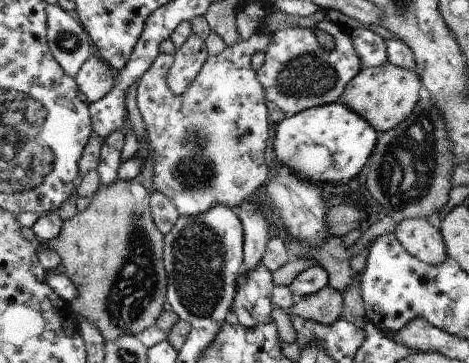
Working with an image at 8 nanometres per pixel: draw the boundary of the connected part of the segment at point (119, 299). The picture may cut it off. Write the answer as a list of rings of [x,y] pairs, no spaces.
[[[149,157],[149,161],[147,161],[147,163],[145,161],[143,162],[142,169],[143,173],[139,173],[139,177],[134,177],[129,181],[115,179],[111,185],[100,184],[98,190],[90,196],[91,202],[85,211],[83,211],[83,213],[77,212],[77,215],[75,215],[73,219],[70,218],[65,220],[63,223],[63,229],[61,229],[61,233],[59,233],[56,238],[49,239],[49,241],[36,240],[36,242],[34,242],[36,247],[35,252],[37,254],[41,245],[49,245],[51,249],[55,249],[55,251],[61,255],[60,258],[65,261],[67,277],[75,283],[79,291],[79,297],[77,297],[75,301],[71,301],[70,304],[74,305],[76,313],[83,315],[83,317],[85,317],[85,319],[89,319],[89,321],[93,321],[93,325],[101,331],[105,342],[117,341],[117,339],[123,335],[137,336],[146,328],[155,326],[157,318],[161,315],[161,311],[163,311],[163,303],[165,303],[165,293],[167,293],[167,285],[169,284],[169,278],[167,277],[167,273],[165,273],[165,235],[162,233],[162,230],[155,225],[154,217],[152,216],[150,208],[151,193],[155,191],[153,160],[151,161],[151,157]]]

